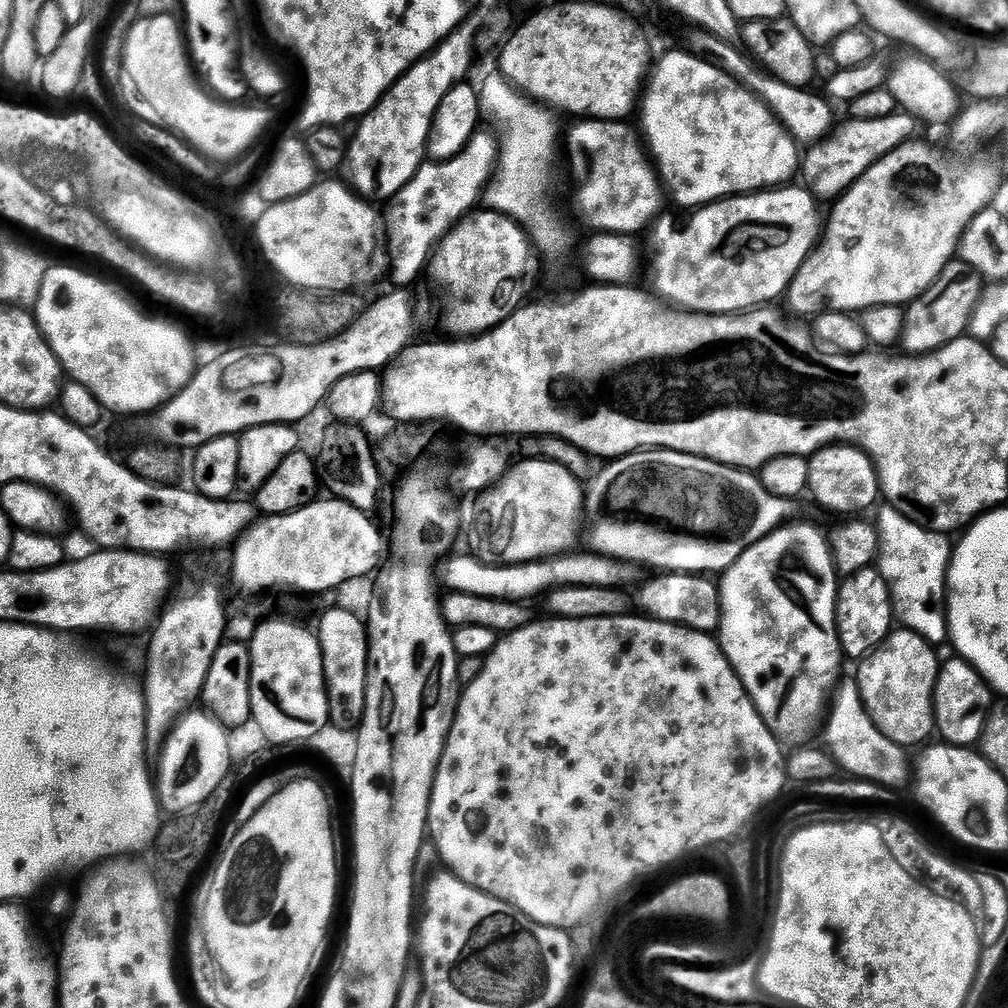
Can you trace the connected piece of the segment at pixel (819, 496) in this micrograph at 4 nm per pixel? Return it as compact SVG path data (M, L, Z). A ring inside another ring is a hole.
M829 446L827 448L822 448L819 452L815 453L815 455L813 455L811 459L808 460L808 488L810 489L810 496L812 492L813 498L816 499L822 507L829 508L829 510L832 512L848 512L844 514L867 513L864 511L866 511L867 508L870 507L876 499L881 499L882 496L882 489L880 487L880 477L876 474L876 466L872 463L871 456L869 456L867 452L861 450L859 447L856 446Z

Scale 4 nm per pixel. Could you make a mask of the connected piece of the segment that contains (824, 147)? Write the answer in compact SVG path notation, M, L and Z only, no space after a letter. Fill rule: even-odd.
M892 112L882 117L851 119L848 124L843 126L842 132L837 136L836 140L828 138L815 143L805 153L804 158L810 161L810 164L802 164L802 172L818 174L818 178L822 178L824 182L832 180L832 183L835 183L835 186L830 189L832 195L834 197L841 195L851 187L853 181L866 172L869 166L876 164L886 154L894 151L897 146L907 143L913 137L911 135L916 130L916 124L918 125L917 119L907 112L898 113L900 114ZM834 154L838 158L838 168L834 168ZM826 160L828 160L828 164L826 164ZM826 166L830 166L828 172L826 172Z

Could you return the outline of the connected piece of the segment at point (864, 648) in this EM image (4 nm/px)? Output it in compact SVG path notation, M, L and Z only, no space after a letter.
M875 567L863 568L839 585L836 597L836 629L845 657L853 656L853 661L856 662L863 660L869 652L875 652L883 644L893 628L892 591Z

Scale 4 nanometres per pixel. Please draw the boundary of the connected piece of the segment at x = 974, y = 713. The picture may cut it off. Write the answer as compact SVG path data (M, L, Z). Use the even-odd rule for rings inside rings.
M959 658L945 659L941 663L934 686L934 718L935 731L943 743L957 748L979 745L993 703L993 689L973 664Z

